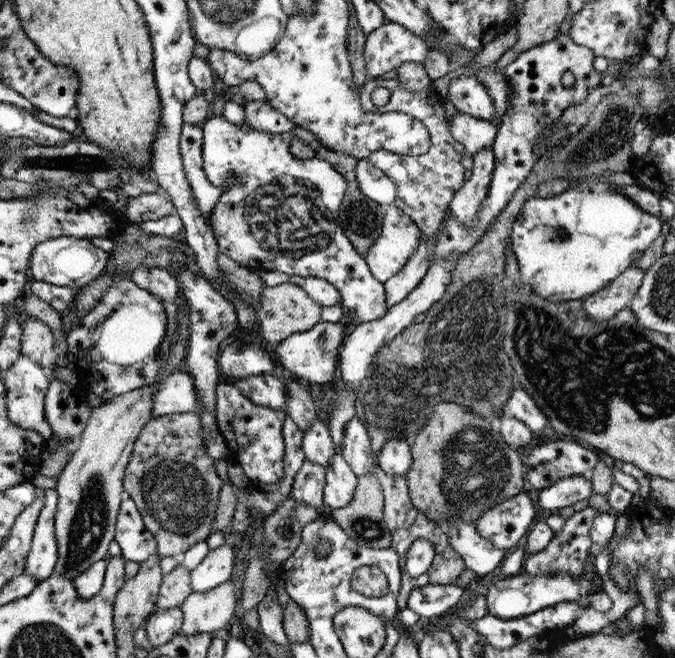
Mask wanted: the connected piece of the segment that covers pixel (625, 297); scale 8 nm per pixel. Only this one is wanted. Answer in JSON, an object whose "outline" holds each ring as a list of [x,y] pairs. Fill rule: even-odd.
{"outline":[[[635,263],[630,265],[606,288],[582,300],[586,314],[594,320],[608,320],[614,318],[620,310],[628,309],[644,275],[645,271],[638,268]]]}

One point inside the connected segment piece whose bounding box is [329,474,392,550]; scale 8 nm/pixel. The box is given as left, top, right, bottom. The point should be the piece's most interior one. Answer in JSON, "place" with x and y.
{"place":[362,520]}

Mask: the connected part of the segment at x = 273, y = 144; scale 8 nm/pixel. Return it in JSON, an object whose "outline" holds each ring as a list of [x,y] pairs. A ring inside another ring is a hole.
{"outline":[[[210,115],[200,127],[203,129],[202,170],[210,184],[222,190],[209,216],[219,252],[251,271],[279,270],[304,278],[310,276],[327,280],[340,292],[340,304],[352,310],[360,322],[382,318],[389,309],[386,306],[385,286],[372,276],[365,255],[355,249],[338,221],[347,180],[329,162],[316,157],[303,160],[292,155],[292,132],[272,134],[256,130],[247,122],[232,124],[223,115]]]}

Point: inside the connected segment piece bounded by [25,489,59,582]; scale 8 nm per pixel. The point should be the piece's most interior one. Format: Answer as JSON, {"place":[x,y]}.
{"place":[41,562]}

